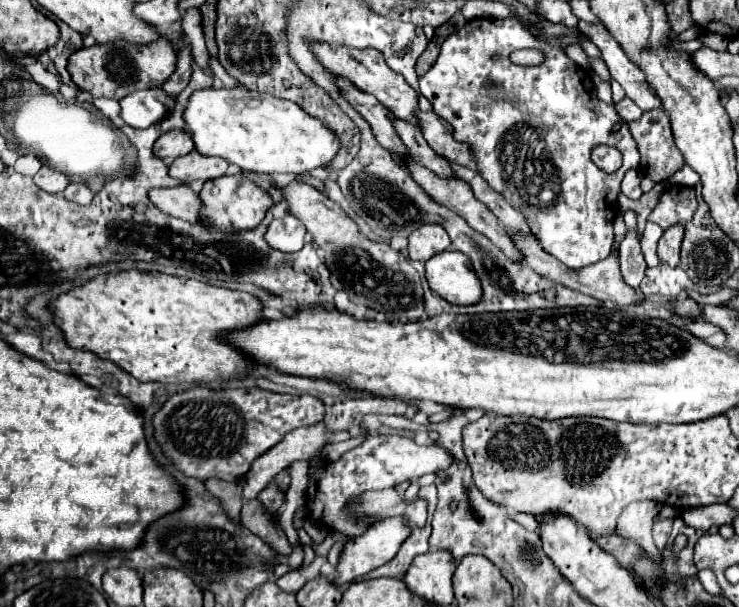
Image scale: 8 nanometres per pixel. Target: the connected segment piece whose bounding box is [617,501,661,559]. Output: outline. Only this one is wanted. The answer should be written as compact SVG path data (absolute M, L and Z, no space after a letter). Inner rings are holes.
M635 501L627 505L617 521L617 531L623 537L635 539L639 547L649 553L653 559L661 559L661 551L657 551L653 537L651 537L651 525L653 517L661 511L661 505L655 501Z

